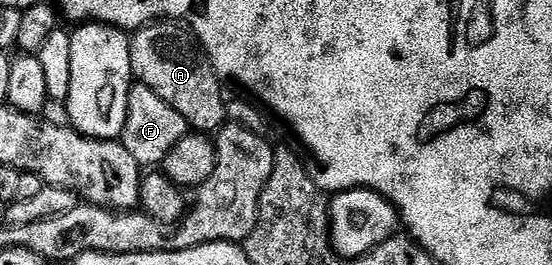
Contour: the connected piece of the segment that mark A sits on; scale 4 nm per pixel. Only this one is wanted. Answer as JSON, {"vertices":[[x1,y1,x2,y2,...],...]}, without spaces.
{"vertices":[[163,19,152,21,130,37,130,54,135,82,147,85,168,107,180,111,191,130,214,135,227,124,227,98,222,98,223,82,216,75,197,37,185,24]]}

